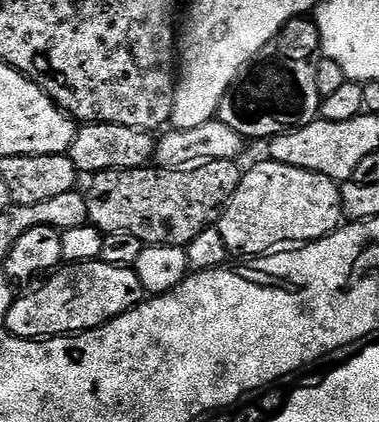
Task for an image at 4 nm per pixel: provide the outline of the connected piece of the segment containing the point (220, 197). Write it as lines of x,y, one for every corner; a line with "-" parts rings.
215,160
195,172
167,172
160,168
108,170
92,175
87,189
89,222
102,234
124,232
139,236
146,246
184,246
199,232
210,229
239,188
242,167
237,162

